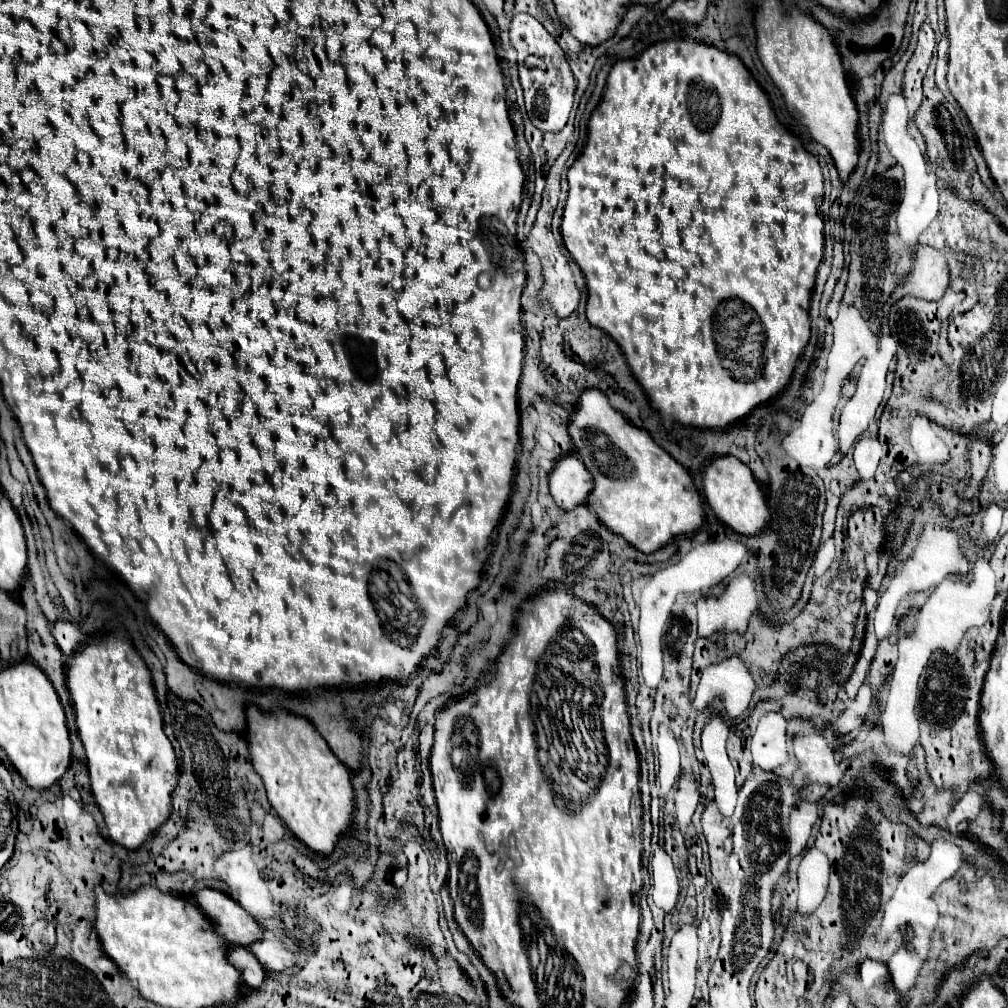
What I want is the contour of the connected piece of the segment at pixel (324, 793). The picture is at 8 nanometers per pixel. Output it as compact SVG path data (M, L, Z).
M250 708L246 740L254 770L260 774L276 814L312 852L330 856L340 838L352 832L354 824L350 770L332 754L326 740L302 716L288 712L262 714L258 708Z

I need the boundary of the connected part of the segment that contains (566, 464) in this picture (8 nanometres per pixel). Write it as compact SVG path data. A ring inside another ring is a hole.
M562 456L550 472L550 494L562 510L574 510L584 504L592 488L592 474L576 456Z

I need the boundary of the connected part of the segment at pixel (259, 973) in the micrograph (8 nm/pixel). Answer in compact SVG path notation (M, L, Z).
M232 946L230 948L230 962L240 970L244 982L250 986L250 988L260 988L262 982L266 980L266 968L258 962L258 958L248 950L248 948L242 948L242 946Z

